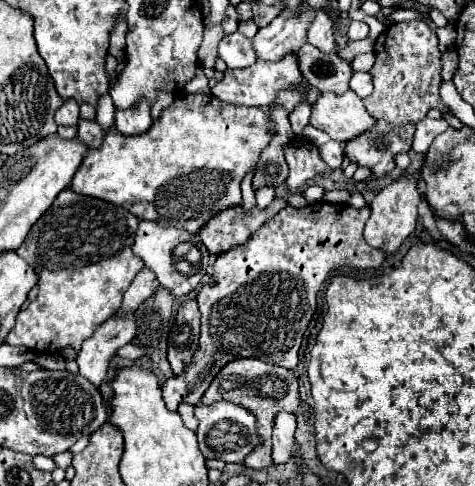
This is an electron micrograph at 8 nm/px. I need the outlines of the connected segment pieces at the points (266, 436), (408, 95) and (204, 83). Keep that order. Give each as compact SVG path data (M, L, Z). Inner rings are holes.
M240 358L240 360L226 364L218 372L218 376L212 380L210 388L204 392L200 402L206 406L210 406L214 402L234 402L234 404L244 406L246 410L254 412L256 424L258 424L258 436L262 436L262 444L258 444L258 450L254 450L254 452L250 452L250 456L246 456L244 466L260 470L260 468L274 466L274 462L272 462L274 416L278 416L278 412L282 412L282 410L296 414L298 406L300 406L300 394L298 392L300 392L298 380L290 370L266 364L262 360L256 360L256 358Z
M420 20L390 24L374 44L376 62L370 70L374 80L374 92L364 100L366 110L374 116L376 124L370 132L356 136L354 140L346 142L344 156L358 166L366 166L372 172L372 178L384 178L390 174L396 164L394 156L408 152L412 144L414 126L426 118L430 108L438 108L444 114L452 114L450 108L442 102L438 88L442 84L442 62L438 50L436 32L430 30Z
M198 66L198 70L196 70L196 76L184 86L184 92L210 92L210 86L208 86L208 78L206 78L206 74L204 74L204 70L202 70L202 66Z

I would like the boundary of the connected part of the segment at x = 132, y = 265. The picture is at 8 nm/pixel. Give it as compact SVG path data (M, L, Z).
M70 188L62 190L46 214L40 216L40 220L30 228L24 244L18 248L18 256L22 256L38 276L38 296L30 302L30 308L18 312L16 324L4 342L54 354L68 346L78 350L80 344L92 336L96 326L120 308L126 288L142 268L142 260L132 252L136 228L138 218L128 210L104 200L80 196Z

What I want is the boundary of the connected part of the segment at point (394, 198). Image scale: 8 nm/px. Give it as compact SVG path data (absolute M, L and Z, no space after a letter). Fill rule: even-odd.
M414 176L400 178L392 182L390 186L382 188L376 198L370 202L370 218L364 228L364 240L372 248L378 248L386 252L388 256L396 254L402 246L402 242L412 234L416 228L416 218L418 218L418 202L422 200L422 194L418 190L418 180Z

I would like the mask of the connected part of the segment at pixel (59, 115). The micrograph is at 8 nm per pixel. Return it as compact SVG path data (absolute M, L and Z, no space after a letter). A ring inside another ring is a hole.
M66 100L58 112L56 112L56 120L60 126L72 126L78 122L78 116L80 116L80 110L78 110L78 104L76 100Z

